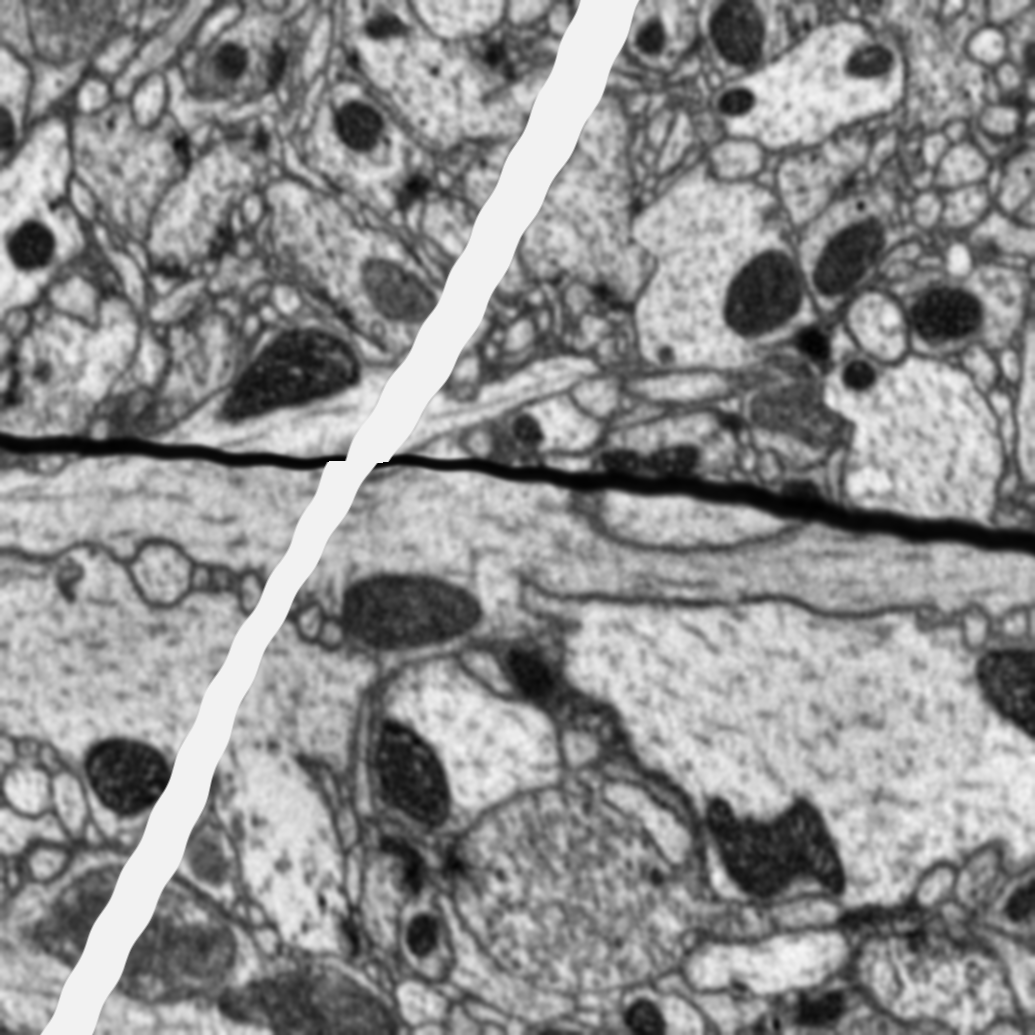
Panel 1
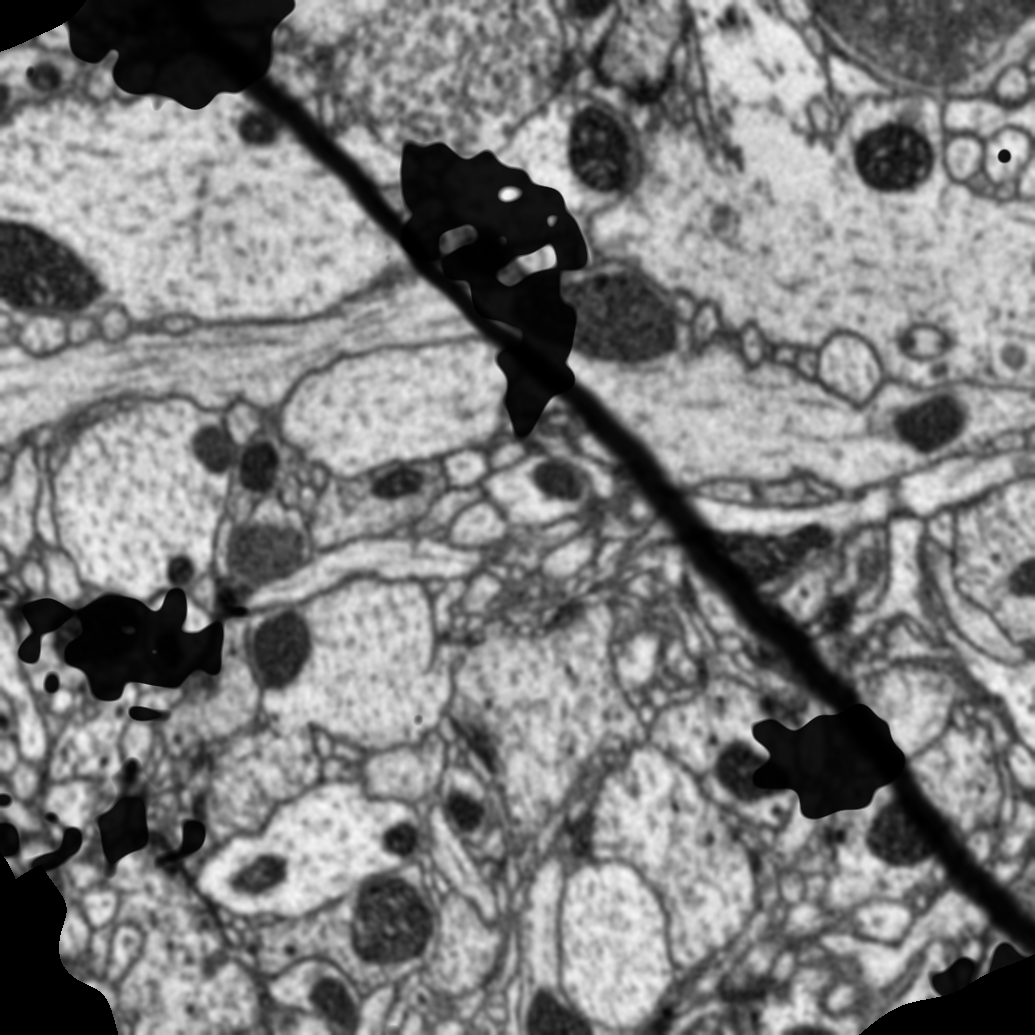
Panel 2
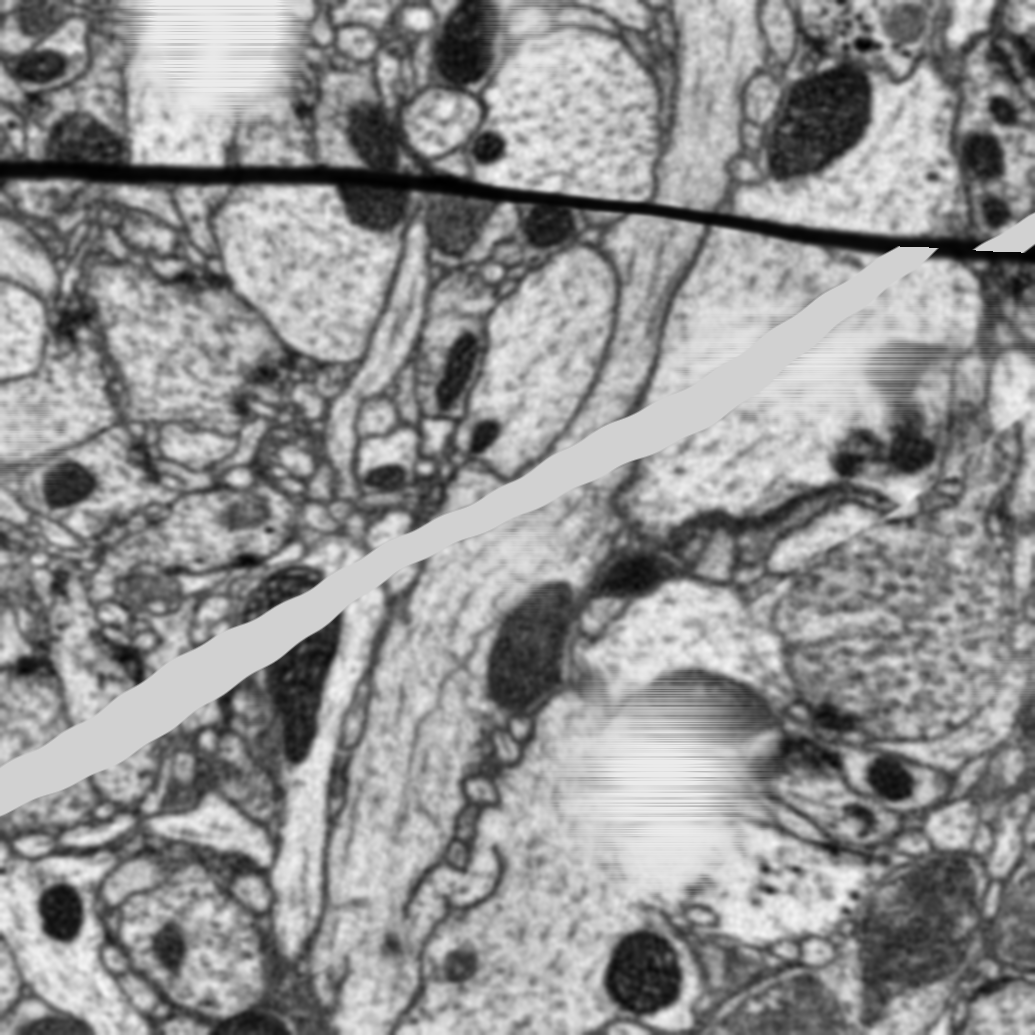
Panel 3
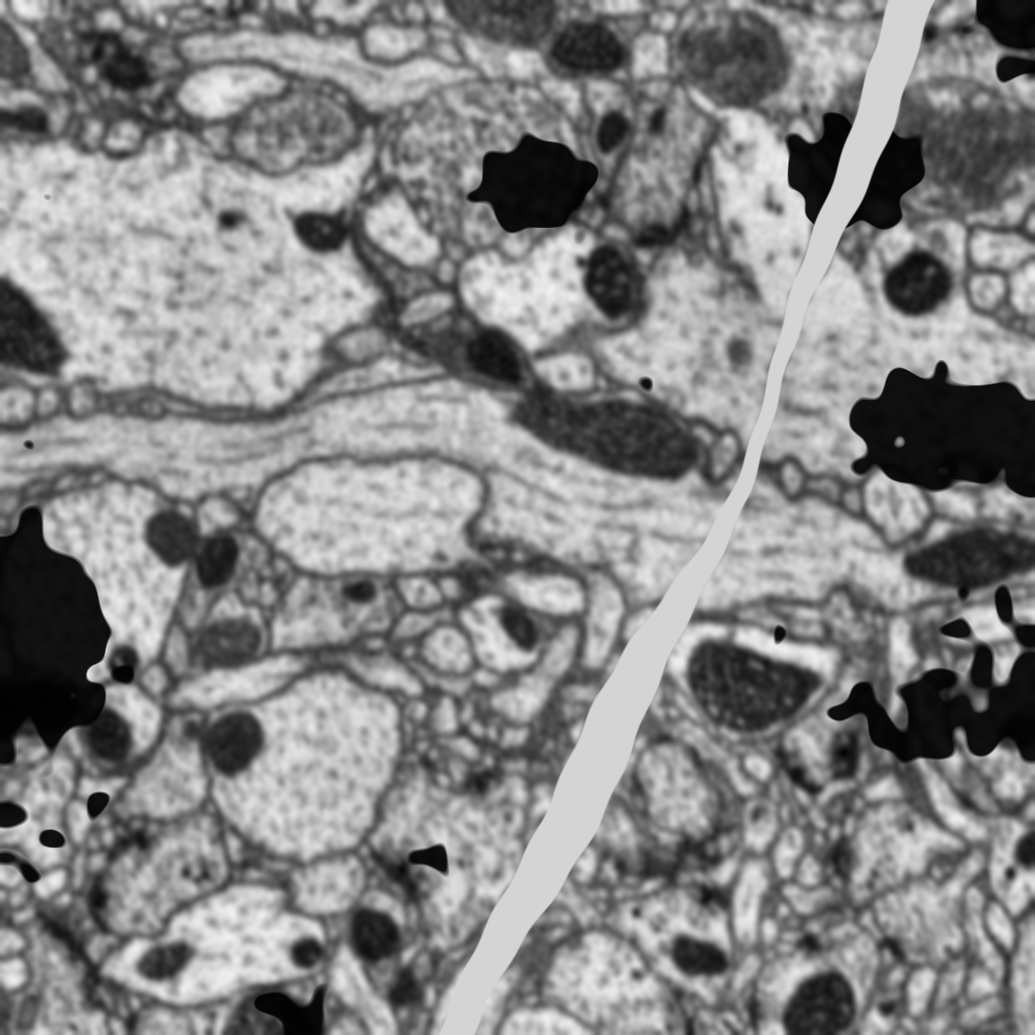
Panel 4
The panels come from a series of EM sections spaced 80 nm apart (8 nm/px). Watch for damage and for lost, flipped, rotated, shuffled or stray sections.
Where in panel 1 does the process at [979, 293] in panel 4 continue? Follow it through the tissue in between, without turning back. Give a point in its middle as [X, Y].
[69, 804]

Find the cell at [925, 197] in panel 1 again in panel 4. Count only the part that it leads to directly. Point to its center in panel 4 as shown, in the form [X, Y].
[80, 820]

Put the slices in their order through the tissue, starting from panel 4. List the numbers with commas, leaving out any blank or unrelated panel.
4, 2, 3, 1

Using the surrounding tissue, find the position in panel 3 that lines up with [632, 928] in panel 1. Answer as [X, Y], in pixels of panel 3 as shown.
[963, 585]

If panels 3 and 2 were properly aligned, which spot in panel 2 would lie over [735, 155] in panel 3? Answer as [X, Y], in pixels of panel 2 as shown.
[108, 333]

